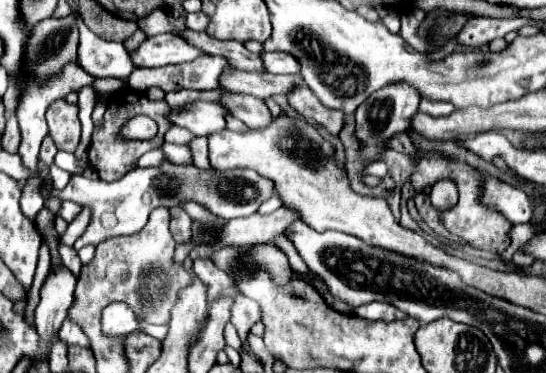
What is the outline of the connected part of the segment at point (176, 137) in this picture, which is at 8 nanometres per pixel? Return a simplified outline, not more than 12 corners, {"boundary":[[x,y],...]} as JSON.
{"boundary":[[172,126],[164,140],[172,144],[188,144],[194,134]]}

